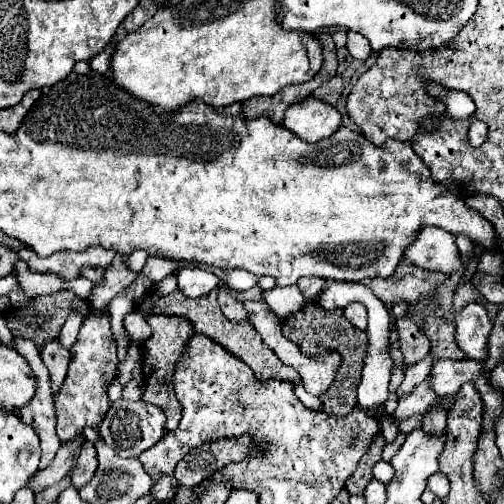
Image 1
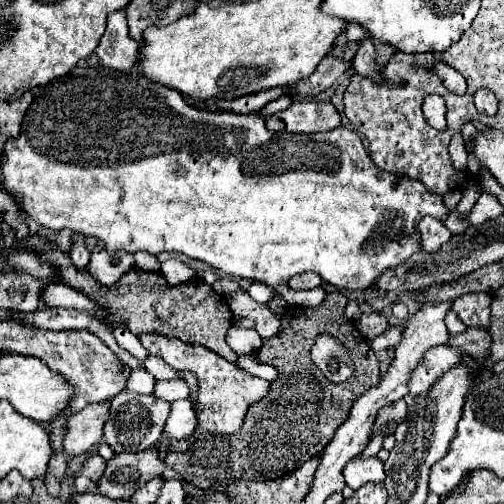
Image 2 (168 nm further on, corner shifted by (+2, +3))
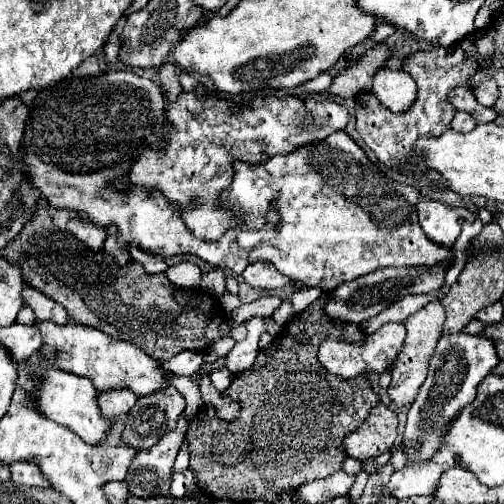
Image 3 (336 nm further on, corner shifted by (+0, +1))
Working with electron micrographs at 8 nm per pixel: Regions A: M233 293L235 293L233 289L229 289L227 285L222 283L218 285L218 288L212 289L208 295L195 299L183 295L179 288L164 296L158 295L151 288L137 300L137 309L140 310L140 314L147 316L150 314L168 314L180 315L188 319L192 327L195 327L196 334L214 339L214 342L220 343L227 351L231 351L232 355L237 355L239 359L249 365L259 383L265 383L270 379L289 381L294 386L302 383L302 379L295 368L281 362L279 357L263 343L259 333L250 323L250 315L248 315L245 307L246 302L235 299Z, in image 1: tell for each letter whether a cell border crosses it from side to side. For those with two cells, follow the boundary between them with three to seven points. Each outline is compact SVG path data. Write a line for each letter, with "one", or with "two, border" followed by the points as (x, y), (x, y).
A: two, border (218, 288), (217, 302), (221, 311), (235, 322), (249, 322)

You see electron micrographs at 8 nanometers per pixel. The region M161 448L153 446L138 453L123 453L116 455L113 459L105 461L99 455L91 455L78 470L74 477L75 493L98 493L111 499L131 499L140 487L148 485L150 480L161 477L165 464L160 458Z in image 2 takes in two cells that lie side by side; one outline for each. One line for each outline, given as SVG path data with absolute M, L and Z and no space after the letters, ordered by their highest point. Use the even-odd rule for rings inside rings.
M156 445L144 452L123 453L106 461L103 477L97 481L98 493L111 499L131 499L140 487L163 474L165 464L160 451Z
M91 455L78 470L74 477L75 493L95 493L97 481L103 477L106 461L99 455Z

